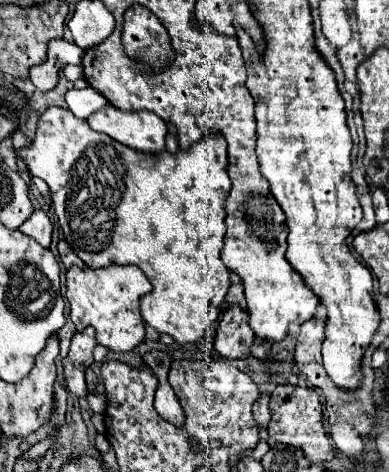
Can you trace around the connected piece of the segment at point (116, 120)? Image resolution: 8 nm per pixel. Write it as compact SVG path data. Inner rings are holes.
M106 103L88 117L94 131L106 133L122 145L144 153L160 153L164 149L166 123L152 111L120 111Z

